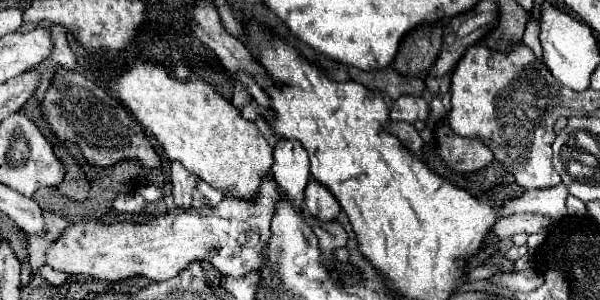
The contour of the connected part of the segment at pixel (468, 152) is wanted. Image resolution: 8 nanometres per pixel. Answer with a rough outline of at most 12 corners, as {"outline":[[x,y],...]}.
{"outline":[[447,120],[435,136],[443,162],[477,172],[495,160],[483,142],[457,136]]}

